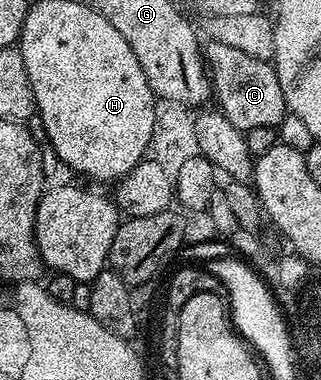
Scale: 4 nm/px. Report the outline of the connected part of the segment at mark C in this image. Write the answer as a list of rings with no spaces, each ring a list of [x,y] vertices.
[[[209,40],[202,49],[204,65],[210,74],[215,104],[220,112],[234,123],[234,127],[245,131],[254,127],[278,127],[287,115],[286,95],[282,95],[282,83],[278,83],[276,67],[271,61],[254,59],[238,47]]]

